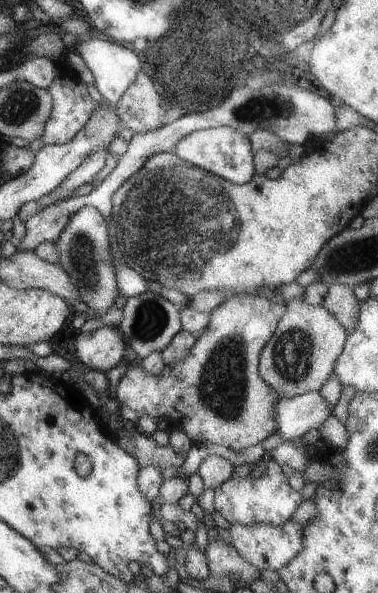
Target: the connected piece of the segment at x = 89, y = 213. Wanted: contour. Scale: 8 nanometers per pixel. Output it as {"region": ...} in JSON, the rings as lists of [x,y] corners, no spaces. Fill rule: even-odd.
{"region":[[[83,207],[71,216],[67,226],[66,232],[60,234],[55,241],[56,250],[58,251],[57,262],[66,271],[69,279],[77,288],[81,301],[101,316],[113,305],[116,294],[114,267],[111,265],[112,256],[108,246],[106,224],[95,208]]]}

